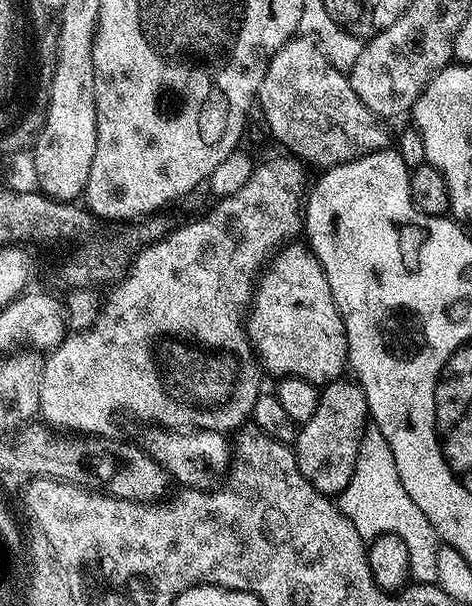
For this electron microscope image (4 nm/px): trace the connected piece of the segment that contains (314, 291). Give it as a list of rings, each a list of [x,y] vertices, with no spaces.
[[[286,245],[280,256],[266,269],[258,283],[249,322],[251,343],[262,365],[268,371],[271,369],[275,376],[304,378],[316,384],[326,384],[344,377],[348,369],[345,324],[333,300],[329,280],[325,280],[325,272],[306,245]]]

